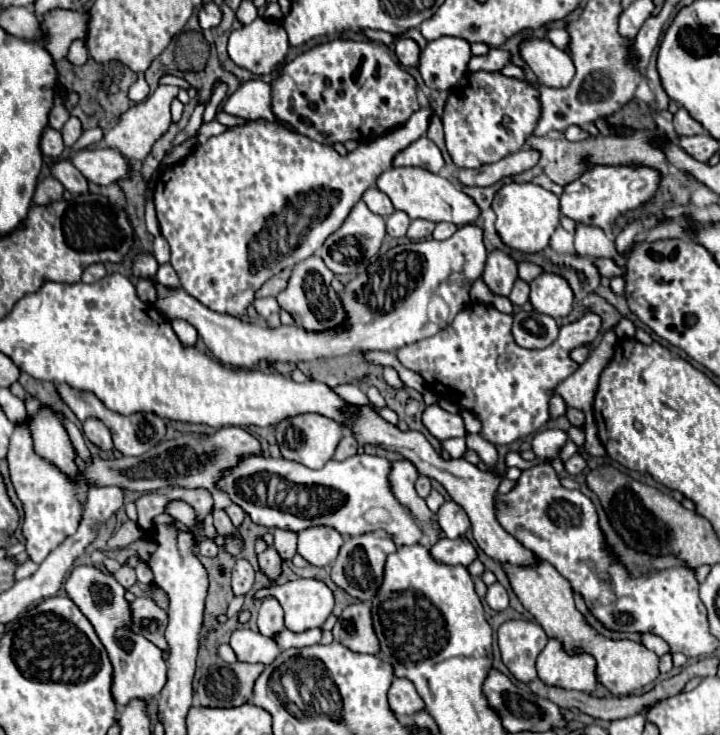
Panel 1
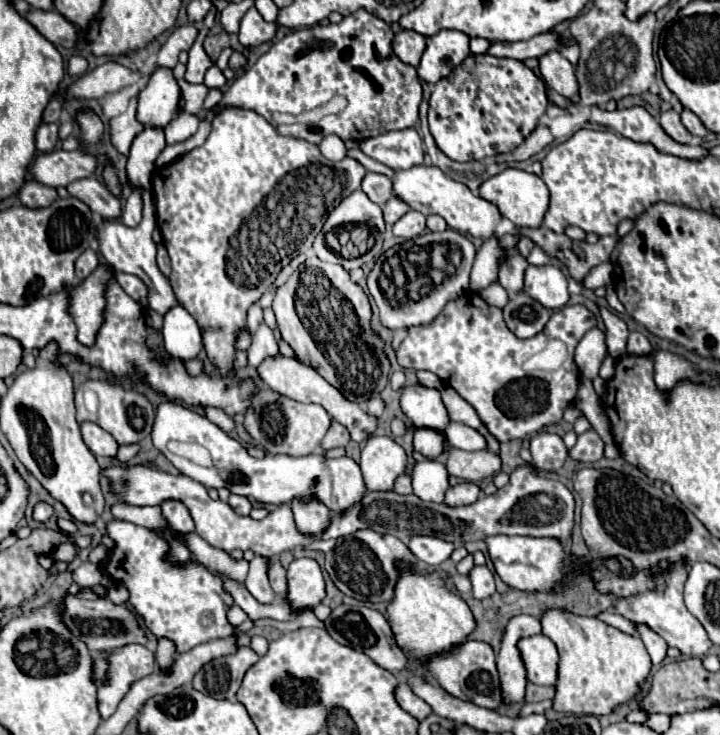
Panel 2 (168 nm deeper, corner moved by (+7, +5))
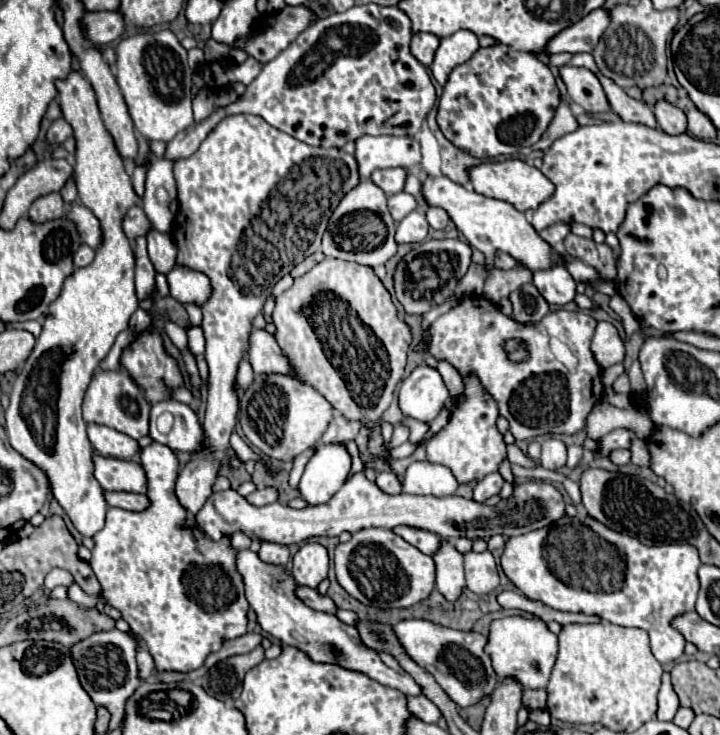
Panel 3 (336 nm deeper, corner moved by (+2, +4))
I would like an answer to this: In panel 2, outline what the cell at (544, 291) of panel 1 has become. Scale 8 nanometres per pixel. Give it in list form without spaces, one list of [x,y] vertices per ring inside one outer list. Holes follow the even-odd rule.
[[[529,265],[525,271],[525,293],[547,309],[561,309],[569,301],[567,277],[555,265]]]

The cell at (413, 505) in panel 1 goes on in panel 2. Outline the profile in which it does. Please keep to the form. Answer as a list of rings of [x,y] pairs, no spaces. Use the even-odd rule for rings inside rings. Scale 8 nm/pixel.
[[[371,435],[361,449],[359,465],[369,491],[391,491],[395,477],[405,473],[407,455],[391,437]]]

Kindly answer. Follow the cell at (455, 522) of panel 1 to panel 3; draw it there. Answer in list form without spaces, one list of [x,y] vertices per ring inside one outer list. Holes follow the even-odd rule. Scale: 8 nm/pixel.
[[[492,472],[492,474],[484,476],[480,482],[476,482],[476,488],[472,492],[472,498],[476,502],[486,502],[490,496],[494,496],[494,494],[500,492],[502,482],[504,482],[504,478],[498,472]]]

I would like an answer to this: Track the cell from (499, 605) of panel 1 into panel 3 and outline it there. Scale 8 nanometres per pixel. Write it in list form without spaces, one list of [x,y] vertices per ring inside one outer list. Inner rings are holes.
[[[468,552],[464,556],[464,568],[466,568],[466,588],[474,594],[490,594],[498,588],[498,570],[492,554],[486,552]]]

